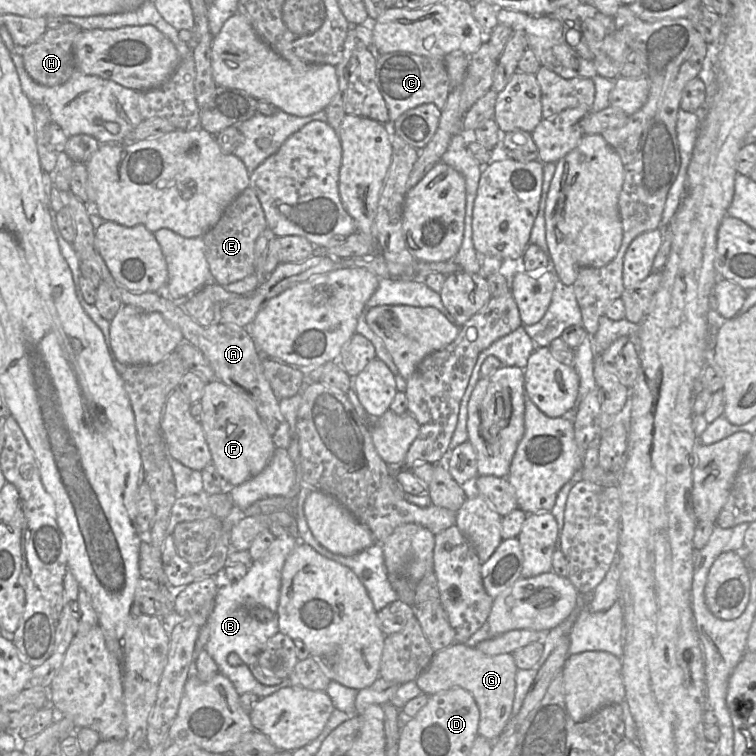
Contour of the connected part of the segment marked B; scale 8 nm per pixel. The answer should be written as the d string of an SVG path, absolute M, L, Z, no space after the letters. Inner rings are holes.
M280 536L273 540L271 545L268 547L266 552L256 561L253 561L248 566L248 571L246 575L237 583L221 583L219 581L219 586L214 597L213 607L210 614L210 617L204 627L201 629L207 629L208 634L210 632L210 638L204 646L204 650L211 656L218 666L219 673L227 677L236 691L241 695L243 693L254 693L255 695L263 698L265 696L271 695L274 692L280 690L281 688L290 686L288 679L283 680L277 685L267 686L260 683L252 674L251 666L255 665L258 662L257 655L267 642L269 638L274 636L278 631L278 602L281 586L281 573L282 568L285 563L286 558L294 549L294 547L299 542L298 538L294 536ZM244 604L260 604L269 609L272 613L272 617L267 622L260 622L256 618L252 617L247 612L247 607L244 607ZM231 653L236 653L240 658L239 665L229 664L227 661L228 656Z

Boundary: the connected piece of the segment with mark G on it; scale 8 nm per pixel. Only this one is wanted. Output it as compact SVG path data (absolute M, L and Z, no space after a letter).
M463 643L435 652L428 667L415 679L423 694L433 695L454 687L470 692L480 711L478 734L493 743L501 736L513 710L517 667L511 653L487 655Z

